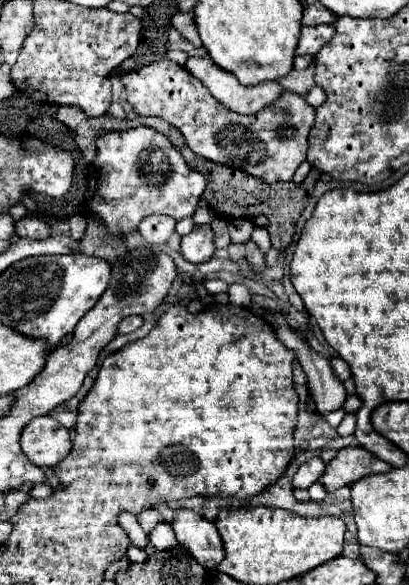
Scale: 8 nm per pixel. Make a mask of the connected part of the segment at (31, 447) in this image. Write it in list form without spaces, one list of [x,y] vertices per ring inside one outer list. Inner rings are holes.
[[[51,416],[31,420],[21,434],[21,448],[35,466],[57,466],[71,452],[71,434]]]

